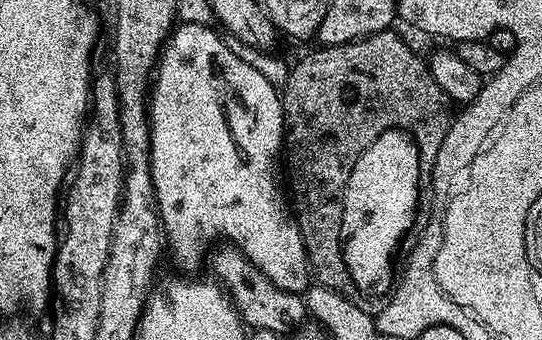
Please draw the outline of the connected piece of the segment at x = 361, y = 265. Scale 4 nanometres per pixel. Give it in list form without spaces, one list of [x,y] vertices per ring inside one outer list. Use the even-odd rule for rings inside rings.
[[[394,30],[377,32],[371,36],[366,36],[363,40],[353,40],[347,44],[332,44],[322,46],[311,56],[306,56],[295,68],[289,69],[286,83],[281,89],[282,97],[282,130],[284,133],[284,164],[290,167],[290,188],[294,191],[292,196],[292,212],[296,217],[296,223],[302,241],[306,257],[310,263],[310,271],[313,279],[334,292],[338,292],[348,302],[359,307],[360,310],[371,314],[377,314],[384,310],[392,302],[394,295],[390,293],[390,252],[398,235],[410,221],[411,208],[414,204],[415,186],[415,151],[414,145],[405,136],[400,136],[400,131],[410,131],[418,128],[418,132],[426,132],[426,124],[430,128],[438,128],[438,124],[450,124],[452,119],[452,102],[440,90],[440,86],[435,85],[435,79],[430,73],[429,63],[422,60],[394,33]],[[378,124],[388,124],[391,128],[384,130],[378,128]]]

